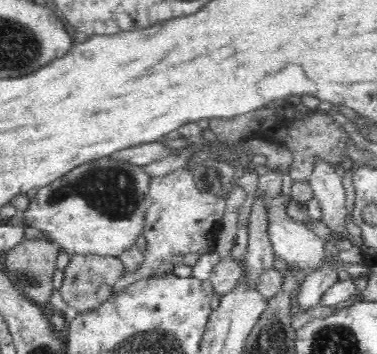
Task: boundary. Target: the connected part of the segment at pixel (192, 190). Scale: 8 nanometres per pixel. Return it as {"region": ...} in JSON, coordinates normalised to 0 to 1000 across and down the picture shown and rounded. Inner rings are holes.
{"region":[[[477,475],[432,497],[401,506],[395,548],[403,565],[401,588],[390,596],[377,655],[390,678],[382,732],[358,766],[332,768],[300,814],[302,828],[324,822],[342,802],[363,791],[390,788],[401,780],[435,780],[454,774],[475,749],[512,754],[528,732],[549,715],[573,706],[573,653],[581,624],[592,619],[599,596],[599,559],[581,551],[581,537],[533,537],[517,523],[509,489],[493,475]]]}

